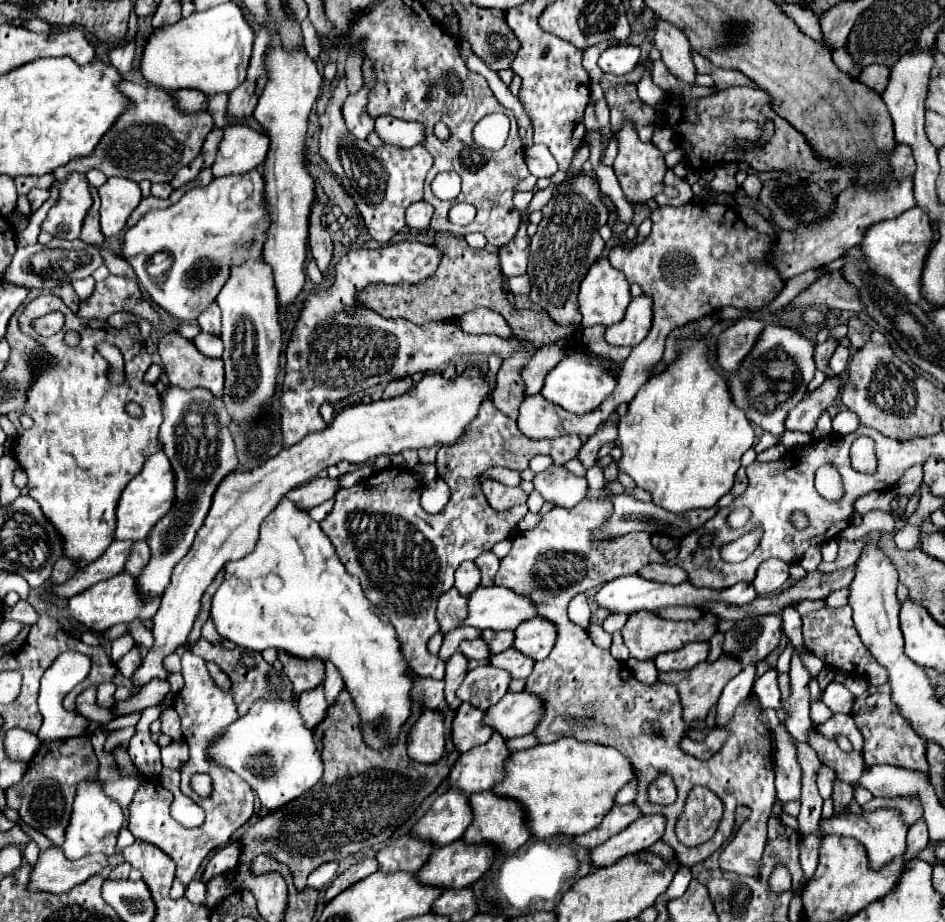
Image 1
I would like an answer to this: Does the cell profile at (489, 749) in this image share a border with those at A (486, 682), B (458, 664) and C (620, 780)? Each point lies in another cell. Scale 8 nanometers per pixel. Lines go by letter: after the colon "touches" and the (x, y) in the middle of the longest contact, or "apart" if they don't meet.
A: apart
B: apart
C: touches (504, 771)

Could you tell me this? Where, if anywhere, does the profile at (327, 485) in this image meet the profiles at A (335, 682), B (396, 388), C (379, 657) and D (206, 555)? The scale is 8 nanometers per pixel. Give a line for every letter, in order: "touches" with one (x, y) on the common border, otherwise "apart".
A: apart
B: apart
C: touches (295, 504)
D: touches (304, 484)

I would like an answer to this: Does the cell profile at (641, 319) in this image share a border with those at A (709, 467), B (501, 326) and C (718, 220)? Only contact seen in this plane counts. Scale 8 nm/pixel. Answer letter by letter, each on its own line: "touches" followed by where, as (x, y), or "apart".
A: apart
B: apart
C: touches (651, 321)

